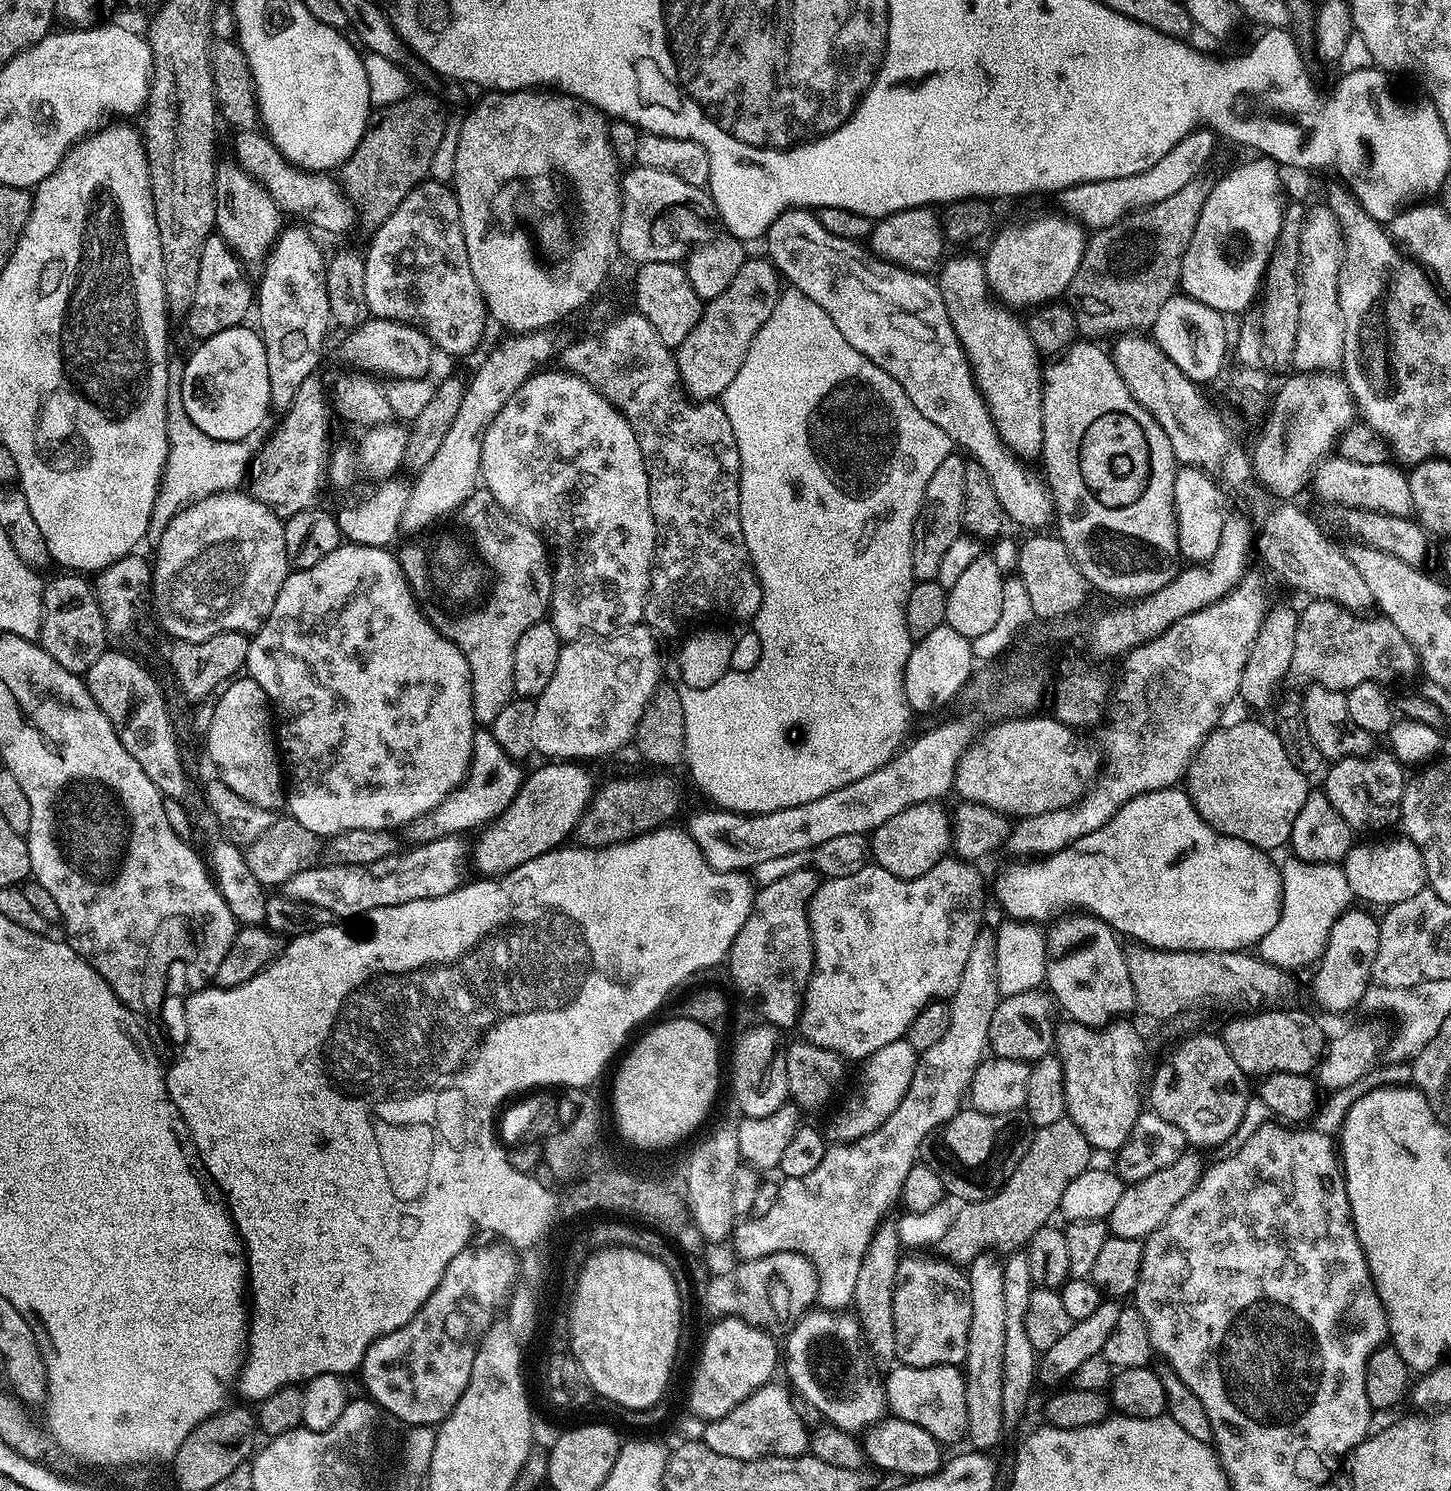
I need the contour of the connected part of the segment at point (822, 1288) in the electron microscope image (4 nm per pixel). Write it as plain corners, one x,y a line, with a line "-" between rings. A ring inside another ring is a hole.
984,926
981,927
978,938
974,938
966,970
962,970
962,982
958,982
958,990
950,998
950,1030
946,1030
944,1037
930,1046
930,1050
919,1053
913,1080
897,1109
872,1133
851,1143
833,1143
829,1146
822,1162
818,1162
818,1167
811,1174
806,1174
806,1178
785,1179
780,1184
774,1206
770,1206
766,1214
741,1219
730,1237
730,1245
737,1252
737,1257
740,1260
757,1260
779,1252
802,1254
816,1271
816,1299
819,1307
824,1310
847,1309
852,1302
854,1281
858,1279
858,1269
870,1246
870,1238
874,1238
874,1230
880,1225
880,1221
891,1213
888,1211
891,1210
892,1203
895,1205
899,1201
902,1182
906,1182
906,1174
910,1174
910,1170
918,1163
922,1142
943,1128
951,1116
961,1111
960,1099
963,1096
965,1099
974,1078
974,1070
978,1070
989,1051
990,1018
1000,999
996,933
991,927
988,929
988,926

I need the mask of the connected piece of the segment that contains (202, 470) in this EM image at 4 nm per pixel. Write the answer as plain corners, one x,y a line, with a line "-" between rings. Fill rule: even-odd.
173,355
167,364
167,461
164,474
156,490
154,507
151,510
150,525
147,526
145,543
155,546
160,543
166,526
176,514
188,503
216,492
233,491
241,487
242,480
247,479
253,451
247,441
216,440
210,438
190,421
182,406
182,378
185,377
185,359

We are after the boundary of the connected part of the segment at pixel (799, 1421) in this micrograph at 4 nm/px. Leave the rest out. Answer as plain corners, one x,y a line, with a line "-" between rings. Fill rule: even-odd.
776,1383
762,1385
722,1418
707,1421
703,1425
702,1443
710,1446
714,1454
726,1454
726,1458
743,1460
757,1460
763,1456
805,1455
810,1448
809,1429
804,1429
804,1420
796,1409
797,1401
793,1393
783,1383

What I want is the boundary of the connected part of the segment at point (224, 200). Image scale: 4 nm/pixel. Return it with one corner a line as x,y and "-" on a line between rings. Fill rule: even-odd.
217,163
215,231
228,243
237,259
251,266
265,259
282,231
282,213
270,194
256,180
241,171
239,165

